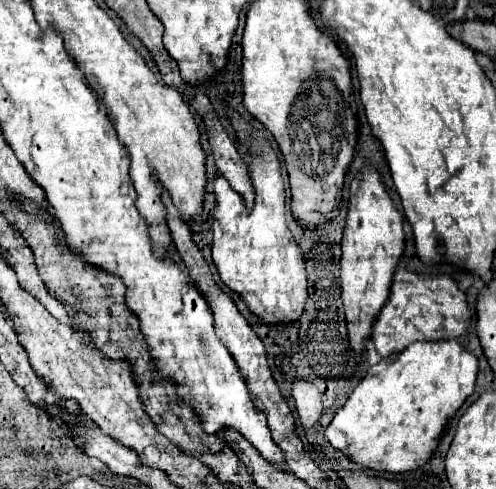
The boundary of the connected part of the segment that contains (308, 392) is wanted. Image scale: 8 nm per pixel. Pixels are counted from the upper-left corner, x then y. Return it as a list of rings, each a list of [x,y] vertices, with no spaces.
[[[296,378],[290,384],[290,396],[296,402],[296,412],[298,412],[298,418],[306,436],[312,438],[316,434],[316,422],[320,420],[322,410],[324,410],[322,394],[318,386],[312,380]]]

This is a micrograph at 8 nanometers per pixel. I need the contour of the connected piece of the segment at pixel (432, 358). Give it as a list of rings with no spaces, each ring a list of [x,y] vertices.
[[[458,340],[414,342],[402,352],[394,352],[392,356],[382,358],[366,372],[366,376],[360,380],[360,384],[348,396],[346,404],[336,412],[334,420],[326,428],[326,440],[364,468],[384,472],[408,472],[420,468],[438,446],[446,422],[474,392],[476,376],[478,358]]]

